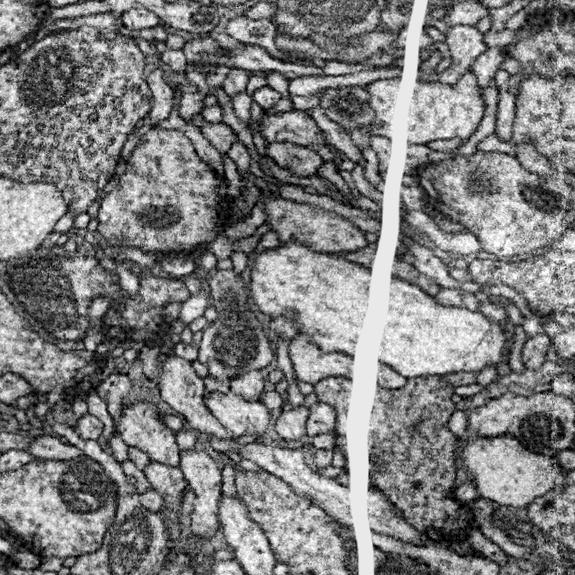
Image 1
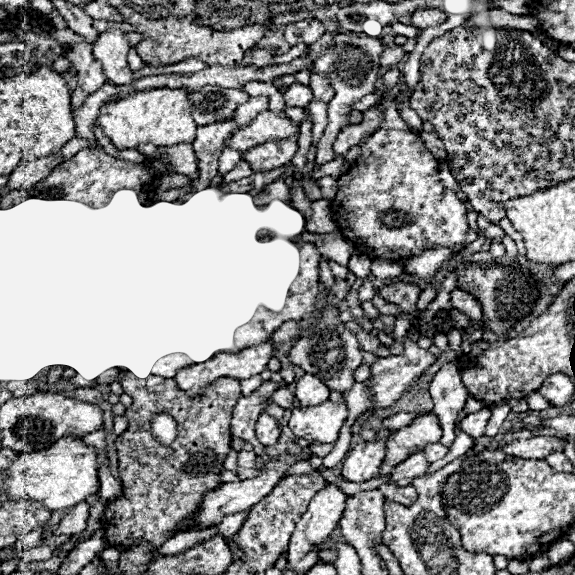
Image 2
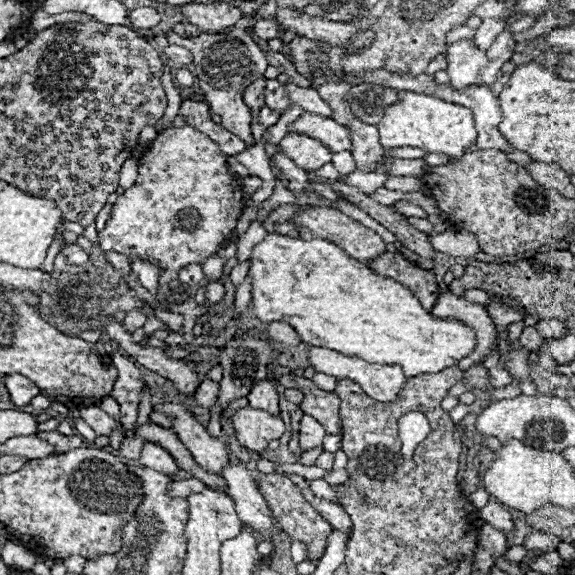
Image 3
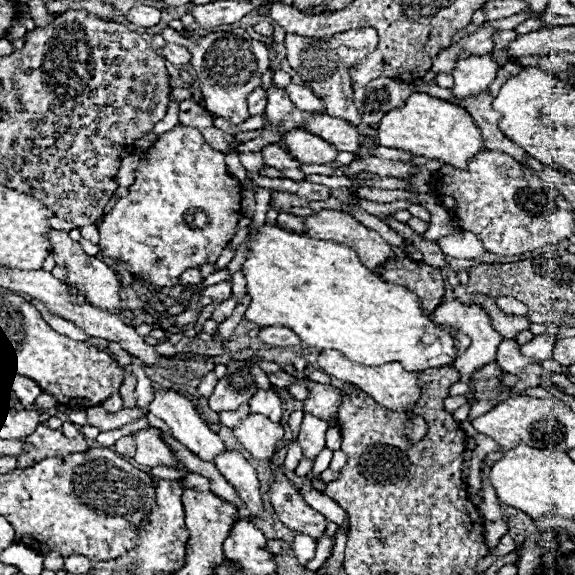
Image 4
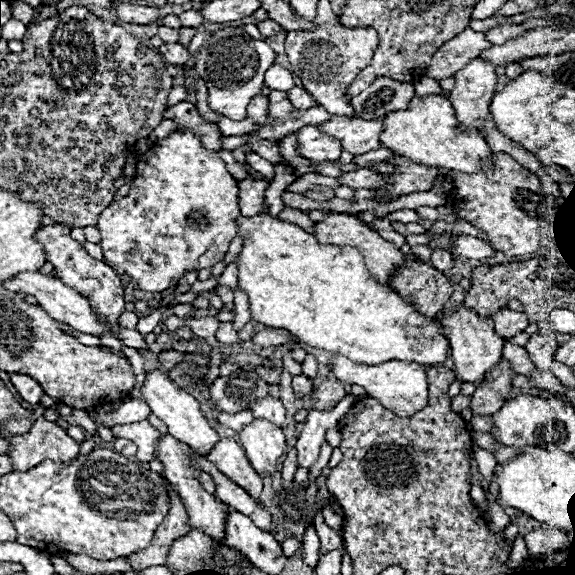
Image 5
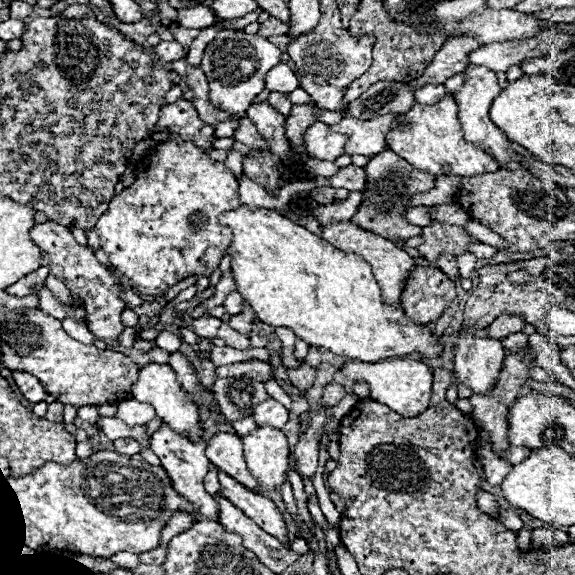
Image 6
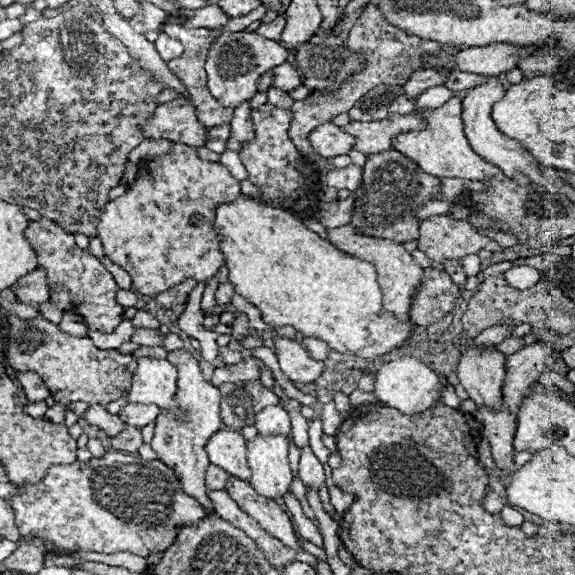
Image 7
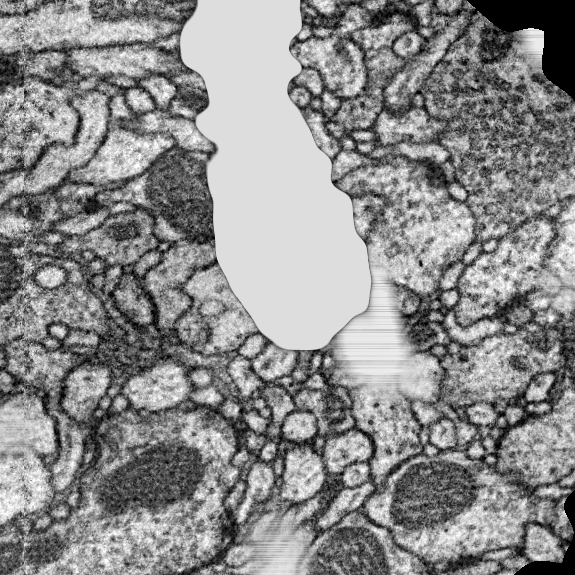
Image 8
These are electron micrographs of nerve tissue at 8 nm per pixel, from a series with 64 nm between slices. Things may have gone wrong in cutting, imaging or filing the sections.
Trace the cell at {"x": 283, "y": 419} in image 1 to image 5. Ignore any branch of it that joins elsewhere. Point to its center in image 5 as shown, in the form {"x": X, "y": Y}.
{"x": 309, "y": 444}

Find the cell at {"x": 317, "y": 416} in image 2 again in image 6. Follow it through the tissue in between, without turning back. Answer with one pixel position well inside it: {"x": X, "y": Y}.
{"x": 267, "y": 453}

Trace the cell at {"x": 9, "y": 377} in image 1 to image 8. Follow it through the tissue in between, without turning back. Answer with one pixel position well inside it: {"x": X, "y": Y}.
{"x": 539, "y": 386}

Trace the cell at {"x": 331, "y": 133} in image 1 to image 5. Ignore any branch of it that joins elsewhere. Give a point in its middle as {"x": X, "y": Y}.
{"x": 302, "y": 100}

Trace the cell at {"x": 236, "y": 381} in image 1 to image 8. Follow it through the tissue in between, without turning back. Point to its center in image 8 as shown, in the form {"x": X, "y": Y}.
{"x": 300, "y": 426}

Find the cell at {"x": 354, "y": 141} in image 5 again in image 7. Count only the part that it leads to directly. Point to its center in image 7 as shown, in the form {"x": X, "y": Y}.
{"x": 371, "y": 137}

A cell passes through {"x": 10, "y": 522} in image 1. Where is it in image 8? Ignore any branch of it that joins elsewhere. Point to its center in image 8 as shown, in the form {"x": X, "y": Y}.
{"x": 445, "y": 506}

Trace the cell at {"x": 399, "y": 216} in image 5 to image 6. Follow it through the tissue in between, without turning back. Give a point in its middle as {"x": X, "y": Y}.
{"x": 420, "y": 216}

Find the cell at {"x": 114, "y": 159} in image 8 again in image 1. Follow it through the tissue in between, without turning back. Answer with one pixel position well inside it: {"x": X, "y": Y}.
{"x": 418, "y": 111}

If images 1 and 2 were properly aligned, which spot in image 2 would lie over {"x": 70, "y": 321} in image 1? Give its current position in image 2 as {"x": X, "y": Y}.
{"x": 496, "y": 322}

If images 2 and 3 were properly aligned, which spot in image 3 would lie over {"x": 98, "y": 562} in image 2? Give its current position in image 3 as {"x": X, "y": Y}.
{"x": 476, "y": 562}

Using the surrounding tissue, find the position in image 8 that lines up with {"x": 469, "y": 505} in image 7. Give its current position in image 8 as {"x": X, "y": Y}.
{"x": 105, "y": 505}

